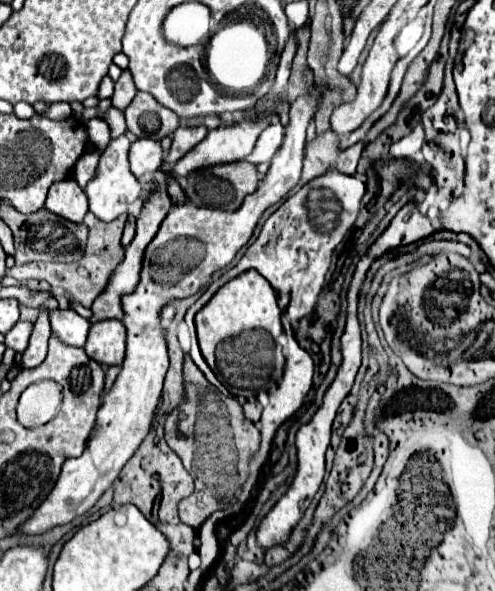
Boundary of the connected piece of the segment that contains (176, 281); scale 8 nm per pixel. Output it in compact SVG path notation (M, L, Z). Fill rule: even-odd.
M308 87L306 95L290 105L290 121L286 127L286 135L280 151L272 159L268 175L260 181L258 191L244 199L238 211L228 213L210 207L196 207L190 203L174 205L168 211L156 237L148 243L144 251L140 283L136 285L136 291L124 295L122 299L124 327L128 331L126 359L122 363L122 371L114 387L102 401L96 425L90 435L90 445L86 443L86 449L80 457L64 461L56 487L50 491L48 499L40 503L34 515L28 517L28 523L22 523L16 533L42 535L52 527L66 525L74 517L84 515L114 483L126 461L134 455L134 451L150 431L154 411L160 401L164 375L168 371L168 351L164 327L160 325L160 311L166 307L168 301L196 295L202 287L206 287L212 273L224 269L236 257L236 253L250 241L262 213L268 207L282 201L288 195L288 191L296 187L302 171L306 129L316 109L318 93L314 87ZM190 243L196 243L198 249L204 249L200 257L196 257L196 251L190 247Z

